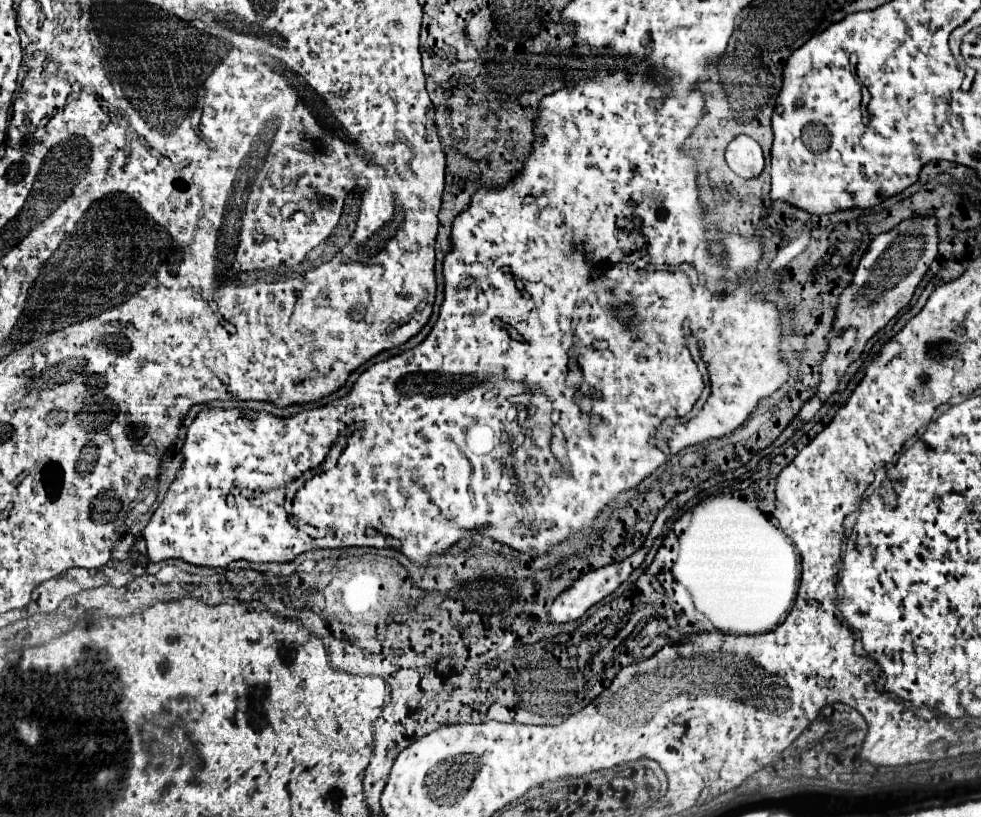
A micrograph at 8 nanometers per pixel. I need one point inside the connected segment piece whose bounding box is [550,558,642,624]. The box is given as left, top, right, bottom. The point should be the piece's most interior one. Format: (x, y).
(590, 588)

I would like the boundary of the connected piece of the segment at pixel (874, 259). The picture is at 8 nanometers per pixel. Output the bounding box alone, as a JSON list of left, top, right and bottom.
[796,216,936,422]

